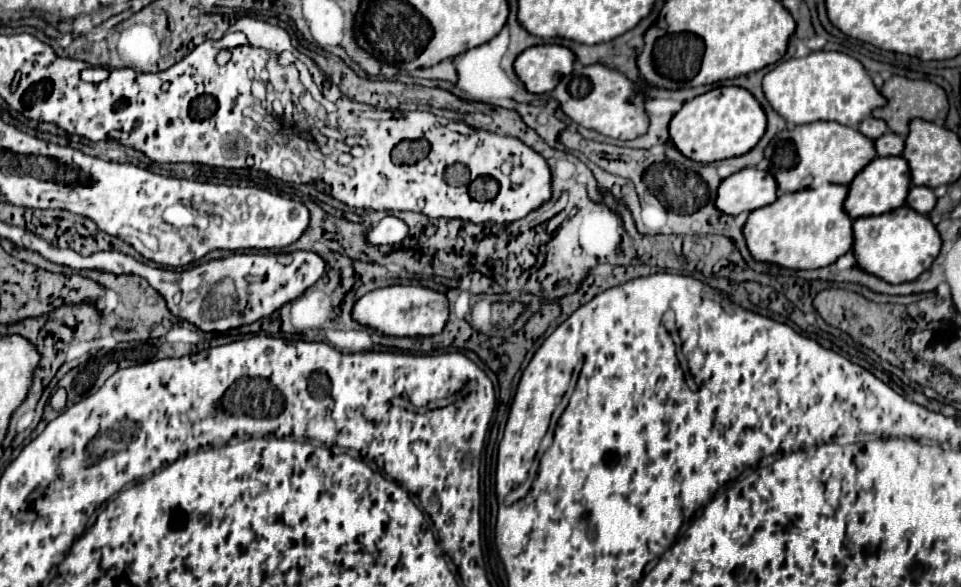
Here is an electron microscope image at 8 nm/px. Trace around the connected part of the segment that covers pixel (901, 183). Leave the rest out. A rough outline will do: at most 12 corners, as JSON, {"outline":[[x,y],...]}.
{"outline":[[903,156],[875,158],[849,184],[853,220],[905,204]]}

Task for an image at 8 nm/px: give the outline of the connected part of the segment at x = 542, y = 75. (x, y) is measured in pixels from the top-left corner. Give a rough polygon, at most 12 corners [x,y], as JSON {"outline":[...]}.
{"outline":[[559,44],[531,46],[515,72],[533,94],[571,74],[575,54]]}

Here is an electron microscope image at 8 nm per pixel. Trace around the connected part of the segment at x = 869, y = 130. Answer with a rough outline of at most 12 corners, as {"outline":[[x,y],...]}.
{"outline":[[873,116],[861,122],[859,132],[871,140],[889,132],[883,120]]}

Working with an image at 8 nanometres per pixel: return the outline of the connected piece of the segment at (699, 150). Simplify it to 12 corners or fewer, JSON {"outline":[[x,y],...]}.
{"outline":[[719,86],[669,124],[697,162],[747,154],[767,128],[755,96]]}

